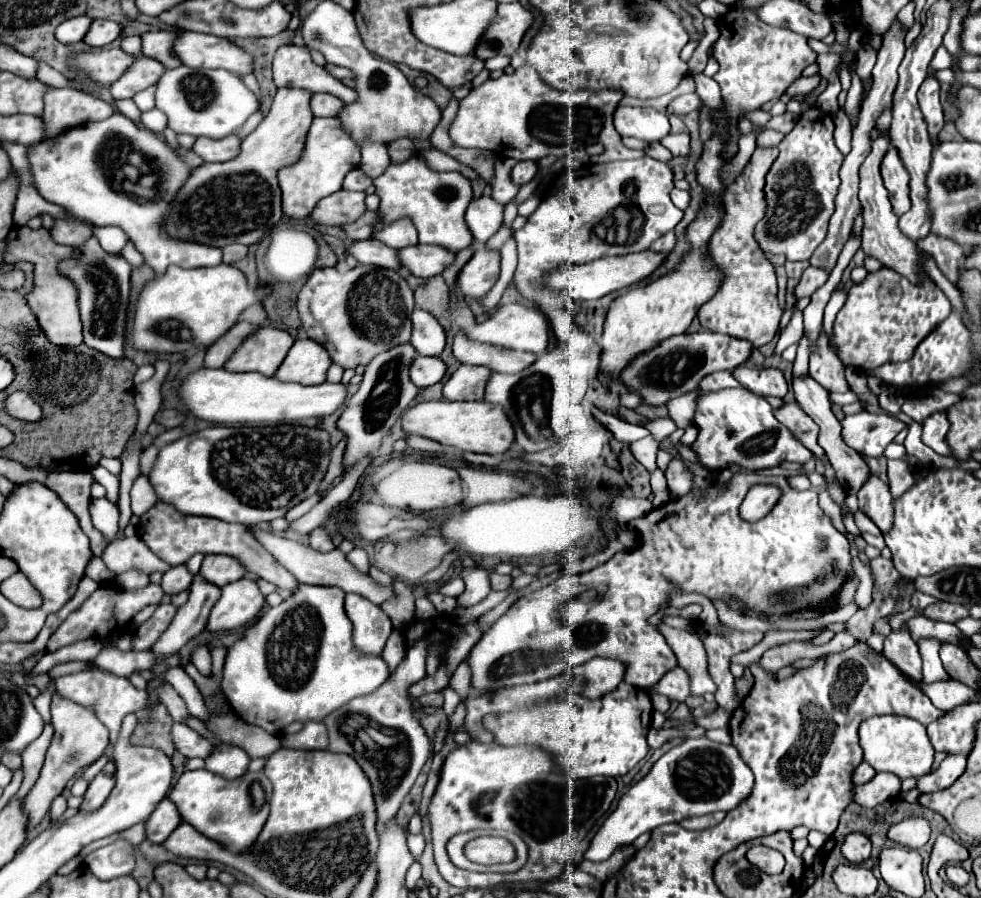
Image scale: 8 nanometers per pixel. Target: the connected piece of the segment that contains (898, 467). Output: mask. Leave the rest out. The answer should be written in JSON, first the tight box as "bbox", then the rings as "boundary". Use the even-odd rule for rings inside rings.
{"bbox":[889,457,917,499],"boundary":[[[905,457],[899,461],[889,461],[889,487],[893,499],[899,499],[899,495],[903,495],[903,491],[909,491],[909,487],[913,487],[915,483],[917,477],[909,471]]]}

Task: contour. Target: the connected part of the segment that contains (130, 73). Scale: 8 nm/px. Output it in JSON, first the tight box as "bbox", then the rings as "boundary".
{"bbox":[113,55,165,99],"boundary":[[[147,55],[135,57],[135,65],[131,65],[113,85],[113,99],[131,99],[133,93],[139,93],[151,85],[155,85],[165,71],[165,65]]]}

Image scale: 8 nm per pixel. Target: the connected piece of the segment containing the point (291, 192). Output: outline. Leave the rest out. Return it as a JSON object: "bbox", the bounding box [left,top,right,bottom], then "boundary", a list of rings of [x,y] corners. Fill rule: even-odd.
{"bbox":[279,117,361,219],"boundary":[[[315,117],[313,119],[313,125],[307,133],[307,141],[305,141],[305,151],[303,155],[299,157],[299,161],[291,167],[283,167],[279,171],[279,187],[283,191],[283,215],[291,217],[291,219],[303,219],[303,217],[309,217],[313,207],[319,203],[319,199],[335,193],[343,179],[345,179],[345,161],[351,164],[351,167],[359,165],[361,159],[360,148],[343,133],[343,129],[339,127],[339,121],[335,117],[331,119],[321,119],[321,117]]]}

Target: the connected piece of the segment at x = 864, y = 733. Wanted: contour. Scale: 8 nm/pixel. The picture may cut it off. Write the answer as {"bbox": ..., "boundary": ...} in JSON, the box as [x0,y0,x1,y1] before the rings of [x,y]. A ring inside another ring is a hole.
{"bbox":[859,715,935,779],"boundary":[[[881,715],[881,717],[865,719],[859,725],[859,741],[863,749],[863,759],[875,771],[887,771],[897,775],[899,779],[909,779],[909,777],[917,779],[921,775],[931,773],[935,751],[931,747],[931,741],[927,739],[925,727],[909,717]]]}

